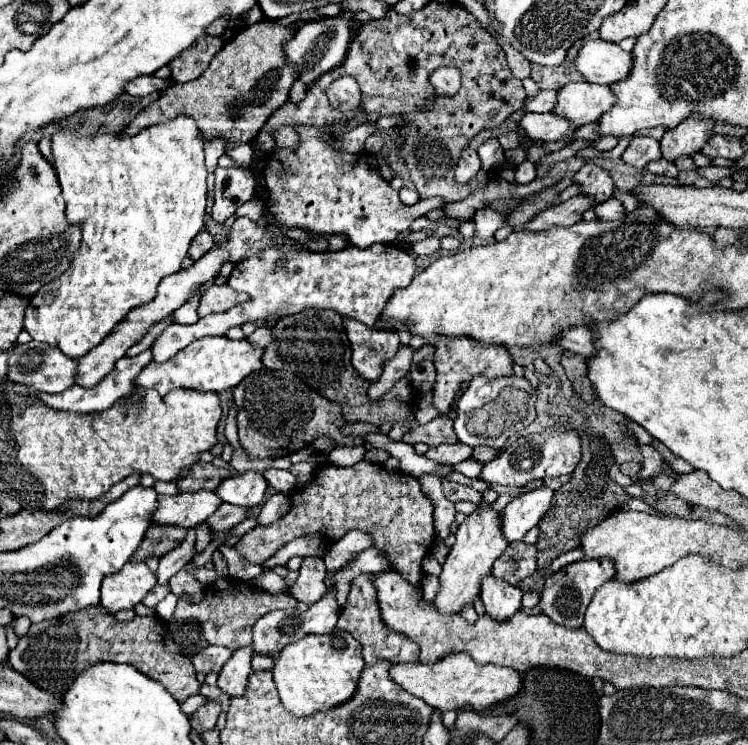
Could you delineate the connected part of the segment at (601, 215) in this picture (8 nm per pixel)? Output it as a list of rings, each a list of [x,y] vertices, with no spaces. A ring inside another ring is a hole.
[[[610,197],[608,201],[600,203],[594,207],[594,213],[598,219],[604,219],[604,221],[616,221],[616,219],[624,219],[626,217],[626,211],[622,207],[622,203],[614,197]]]

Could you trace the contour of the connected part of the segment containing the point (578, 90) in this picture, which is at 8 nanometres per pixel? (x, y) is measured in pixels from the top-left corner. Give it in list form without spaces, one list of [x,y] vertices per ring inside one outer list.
[[[588,81],[568,83],[558,91],[556,107],[552,111],[570,121],[574,127],[582,127],[598,121],[600,115],[614,105],[612,101],[614,95],[608,85],[596,85]]]

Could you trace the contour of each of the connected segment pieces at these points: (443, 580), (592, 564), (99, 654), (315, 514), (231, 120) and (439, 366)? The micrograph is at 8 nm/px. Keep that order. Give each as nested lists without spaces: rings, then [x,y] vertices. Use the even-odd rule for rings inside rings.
[[[480,505],[476,513],[472,513],[456,531],[456,543],[452,545],[446,561],[442,563],[440,573],[440,589],[432,601],[432,607],[444,615],[460,613],[464,607],[474,605],[474,601],[480,597],[482,579],[490,575],[494,561],[502,555],[508,541],[504,539],[500,531],[500,513],[488,509],[486,505]]]
[[[594,559],[594,561],[578,561],[572,565],[566,565],[558,573],[550,575],[544,583],[542,599],[540,599],[540,613],[556,621],[556,625],[564,625],[568,629],[582,627],[584,611],[596,593],[600,585],[604,585],[608,579],[614,577],[614,565],[608,559]]]
[[[102,605],[86,607],[76,613],[66,613],[62,617],[32,625],[28,635],[22,637],[16,649],[8,653],[8,663],[12,669],[54,695],[62,695],[66,687],[84,669],[88,669],[88,665],[100,661],[128,663],[136,667],[146,677],[160,681],[178,703],[190,695],[196,695],[200,689],[192,661],[178,653],[178,647],[174,645],[170,631],[160,617],[134,617],[132,621],[118,621],[114,615],[108,615]]]
[[[358,461],[356,465],[352,465],[348,469],[324,469],[324,467],[318,467],[308,485],[304,485],[302,489],[300,487],[292,489],[290,499],[292,499],[292,507],[282,519],[278,519],[274,525],[248,531],[234,545],[234,549],[248,563],[254,563],[254,565],[264,563],[278,549],[282,549],[286,543],[290,543],[292,539],[302,537],[302,535],[320,535],[326,541],[338,541],[348,531],[358,529],[358,531],[366,531],[372,537],[372,545],[386,555],[386,561],[390,563],[390,569],[400,573],[400,575],[404,575],[404,579],[422,593],[424,573],[420,569],[420,561],[422,561],[422,557],[426,555],[428,547],[434,541],[434,505],[422,493],[420,481],[416,477],[410,477],[406,473],[398,473],[398,477],[396,477],[396,475],[388,473],[382,465],[376,465],[376,463],[370,463],[370,461]]]
[[[268,19],[242,29],[222,47],[220,53],[214,55],[210,67],[196,81],[172,83],[152,105],[132,119],[122,135],[132,137],[146,127],[164,123],[178,115],[190,115],[194,117],[204,141],[222,137],[228,145],[250,143],[266,119],[288,101],[288,91],[296,81],[296,67],[286,61],[282,51],[282,43],[292,35],[292,27]]]
[[[440,337],[434,353],[436,365],[436,383],[432,389],[432,405],[438,409],[438,415],[448,415],[458,391],[472,381],[474,375],[484,377],[510,377],[512,375],[512,357],[502,347],[482,347],[474,339],[468,337]]]

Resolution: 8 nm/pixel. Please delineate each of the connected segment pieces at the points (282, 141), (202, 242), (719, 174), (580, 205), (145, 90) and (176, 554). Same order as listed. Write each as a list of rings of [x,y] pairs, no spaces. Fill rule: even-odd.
[[[280,127],[274,133],[274,139],[276,139],[278,147],[286,147],[286,149],[294,149],[300,143],[300,137],[292,127]]]
[[[202,231],[202,233],[198,233],[198,235],[194,237],[194,241],[192,241],[192,245],[190,245],[188,255],[196,261],[196,259],[204,257],[204,253],[208,253],[212,247],[214,247],[214,241],[212,241],[210,233],[208,233],[208,231]]]
[[[704,167],[704,169],[700,169],[698,171],[702,177],[706,177],[706,179],[710,179],[710,181],[718,181],[718,179],[722,179],[722,177],[728,177],[728,175],[732,175],[732,169],[728,167]]]
[[[576,195],[572,199],[568,199],[566,203],[548,207],[544,211],[540,211],[538,215],[534,215],[528,223],[526,223],[526,231],[546,231],[554,225],[564,225],[570,227],[578,221],[582,221],[582,213],[586,209],[592,209],[592,199],[584,197],[584,195]]]
[[[142,75],[126,85],[126,93],[134,95],[134,97],[144,97],[144,95],[150,95],[154,91],[162,93],[168,85],[170,85],[168,79],[158,79],[154,75]]]
[[[188,529],[184,541],[176,549],[172,549],[164,557],[160,557],[160,567],[158,567],[158,583],[160,585],[166,585],[168,579],[172,575],[176,575],[194,557],[194,541],[196,541],[196,531]]]

